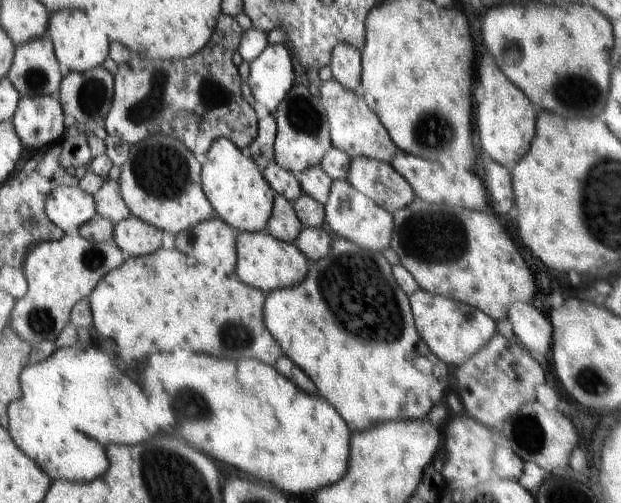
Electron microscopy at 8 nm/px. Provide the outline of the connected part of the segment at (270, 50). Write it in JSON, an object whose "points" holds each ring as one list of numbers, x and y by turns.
{"points":[[269,44,264,48,264,52,260,52,260,56,249,64,247,82,254,100,272,114,276,113,282,98,294,86,294,71,290,60,291,54,286,47]]}

